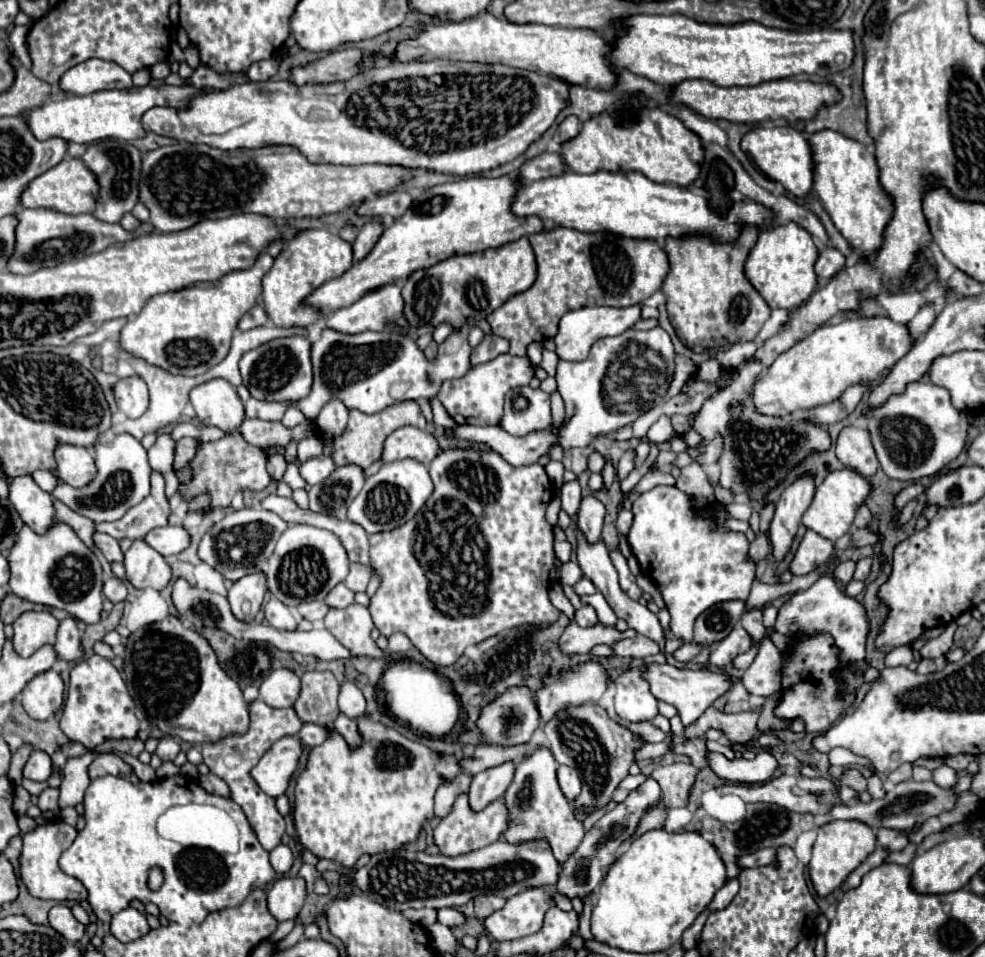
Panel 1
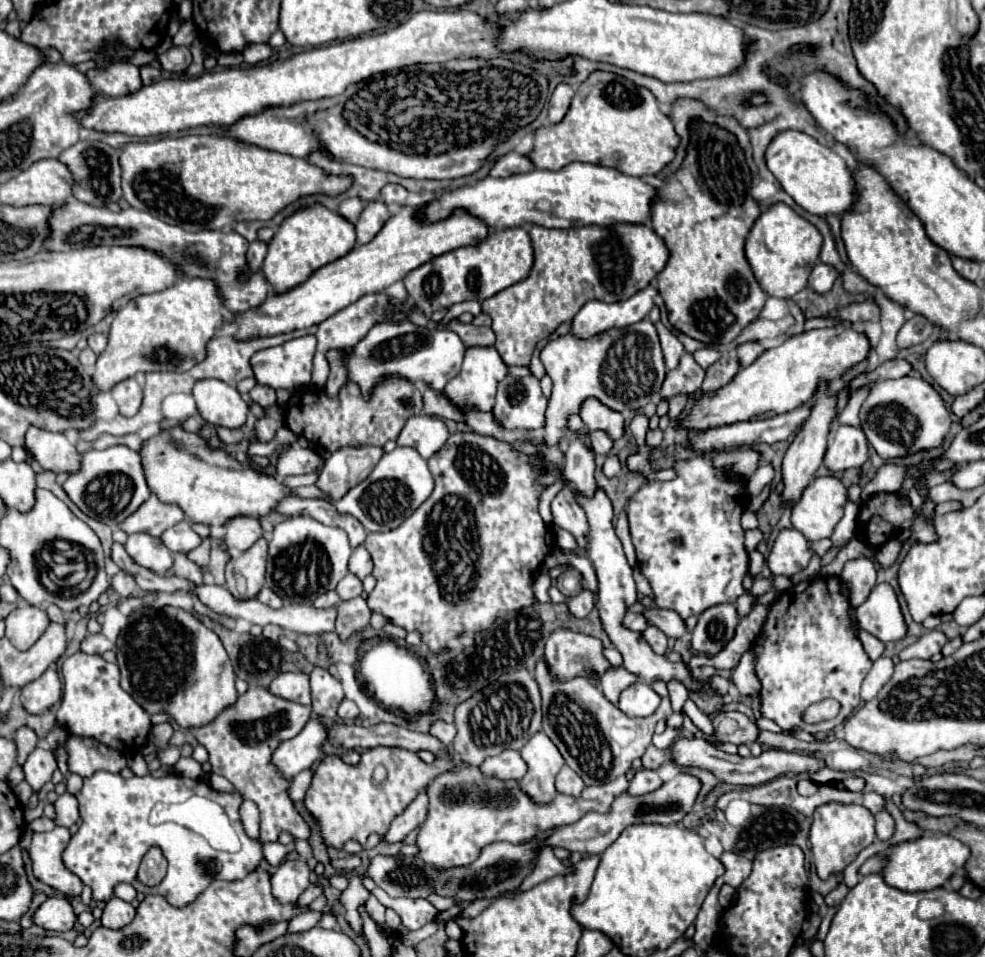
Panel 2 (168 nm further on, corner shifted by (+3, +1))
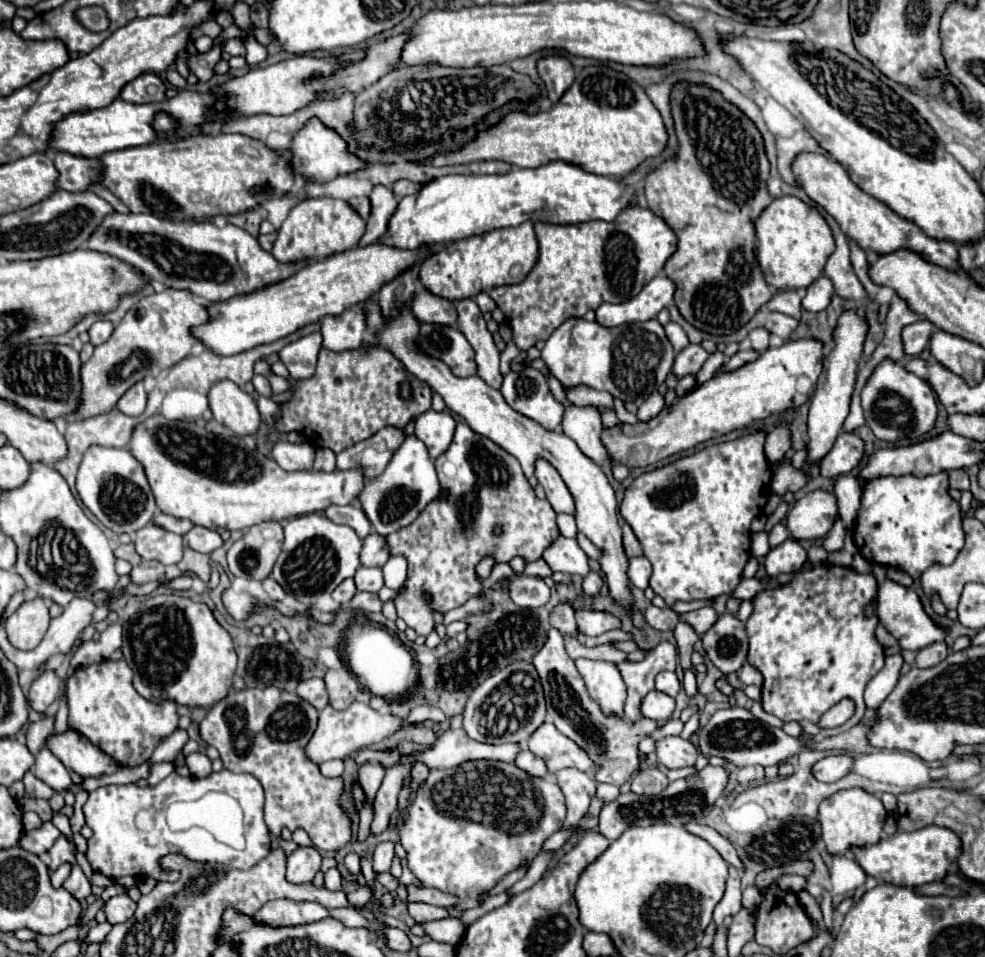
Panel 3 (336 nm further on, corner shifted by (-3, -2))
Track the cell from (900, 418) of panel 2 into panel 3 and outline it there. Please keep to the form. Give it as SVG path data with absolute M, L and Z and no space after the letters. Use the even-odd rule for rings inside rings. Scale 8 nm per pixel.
M885 359L867 381L861 393L861 405L865 413L865 421L875 433L877 439L885 443L897 443L909 439L909 435L925 435L935 427L937 421L937 399L931 385L917 375L911 375L899 363L891 363Z

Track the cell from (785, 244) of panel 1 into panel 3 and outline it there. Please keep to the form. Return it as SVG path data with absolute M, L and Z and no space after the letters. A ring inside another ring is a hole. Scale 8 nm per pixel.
M797 197L775 199L755 221L757 233L757 261L765 275L767 285L783 289L809 287L823 271L827 257L835 249L829 225L815 207L805 205Z

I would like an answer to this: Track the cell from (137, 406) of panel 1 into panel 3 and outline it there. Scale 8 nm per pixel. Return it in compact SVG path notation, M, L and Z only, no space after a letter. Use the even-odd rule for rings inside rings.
M139 381L139 383L135 383L135 387L125 391L123 399L119 399L119 403L117 403L117 409L125 415L139 417L145 411L145 403L147 403L147 393L143 389L143 381Z

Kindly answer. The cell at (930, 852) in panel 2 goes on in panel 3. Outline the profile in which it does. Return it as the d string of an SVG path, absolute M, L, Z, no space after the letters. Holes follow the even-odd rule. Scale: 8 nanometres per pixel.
M925 827L911 833L895 833L885 841L879 841L869 847L855 847L853 849L857 863L863 871L879 881L887 881L891 885L901 887L921 887L933 881L943 881L951 863L961 855L961 839L945 827Z

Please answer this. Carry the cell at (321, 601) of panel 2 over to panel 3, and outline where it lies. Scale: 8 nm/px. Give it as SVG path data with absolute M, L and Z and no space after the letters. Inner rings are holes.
M345 579L335 591L333 591L333 599L339 603L339 605L345 605L345 603L349 603L351 599L353 599L353 595L357 593L357 589L355 589L355 583L353 583L353 579Z

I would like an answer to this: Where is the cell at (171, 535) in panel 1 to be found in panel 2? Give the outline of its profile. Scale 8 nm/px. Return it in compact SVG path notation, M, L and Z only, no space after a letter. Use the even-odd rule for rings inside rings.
M181 520L173 528L165 530L161 540L165 542L165 546L171 552L185 552L185 554L201 544L201 536L191 528L191 524L187 520Z

